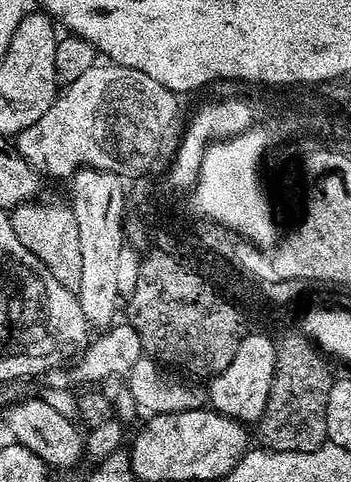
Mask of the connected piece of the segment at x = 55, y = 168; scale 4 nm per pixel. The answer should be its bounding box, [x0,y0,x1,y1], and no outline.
[17,62,185,176]

